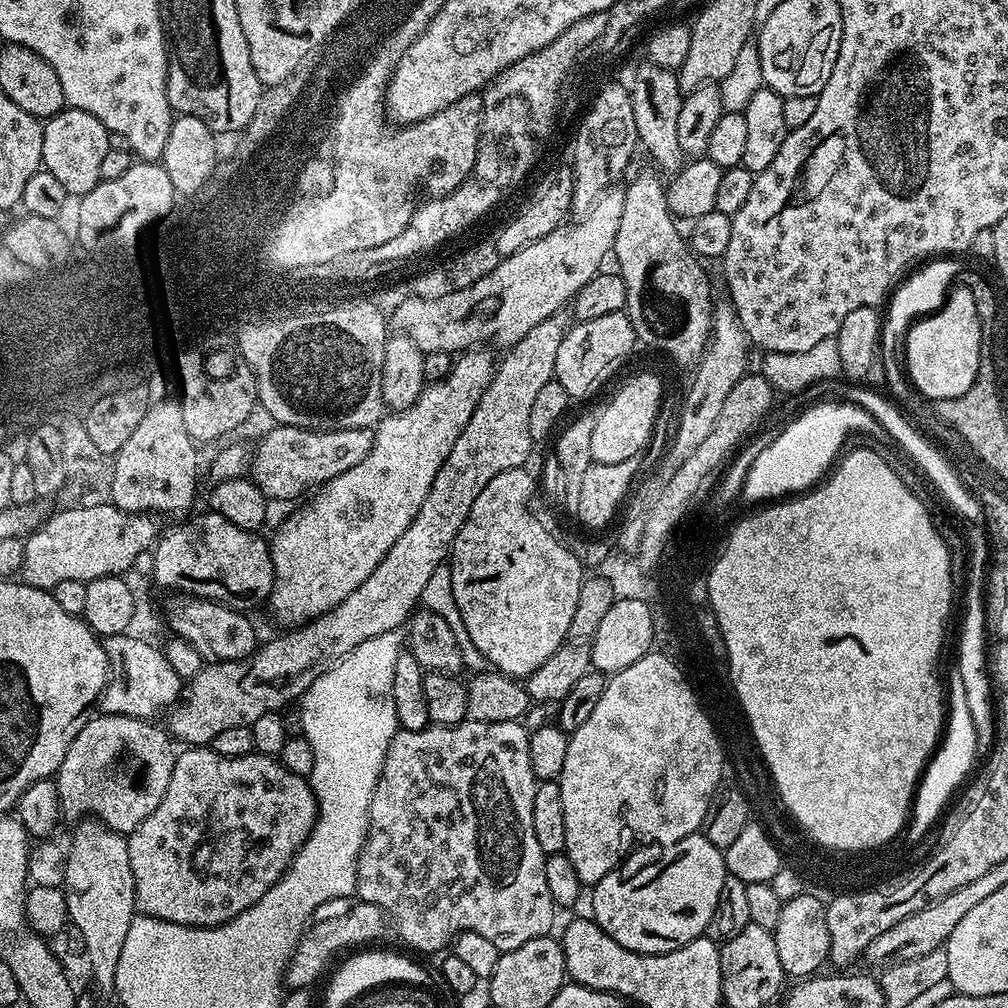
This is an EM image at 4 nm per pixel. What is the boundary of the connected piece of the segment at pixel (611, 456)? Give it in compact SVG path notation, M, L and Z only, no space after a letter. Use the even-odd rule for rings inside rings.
M652 372L632 376L612 396L612 401L598 412L594 434L590 437L590 454L598 462L626 462L626 458L639 455L653 438L656 418L662 412L660 395L664 388Z

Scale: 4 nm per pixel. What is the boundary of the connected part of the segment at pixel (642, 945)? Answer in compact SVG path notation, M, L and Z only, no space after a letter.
M693 834L671 845L667 852L668 856L658 857L653 864L638 869L625 880L620 877L619 871L606 874L606 878L602 878L591 889L591 919L626 950L634 950L647 956L663 956L664 953L678 950L705 935L710 918L714 918L714 906L718 906L722 882L729 876L724 866L723 851L714 847L703 834Z

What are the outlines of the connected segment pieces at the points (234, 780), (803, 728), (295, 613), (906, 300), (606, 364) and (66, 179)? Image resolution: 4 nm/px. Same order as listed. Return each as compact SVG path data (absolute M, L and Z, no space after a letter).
M188 746L177 755L174 762L174 774L170 774L170 786L166 786L166 794L162 794L162 802L158 802L158 806L154 810L154 814L146 817L133 832L127 833L128 853L130 854L130 870L134 870L134 890L136 891L136 910L141 916L153 916L154 918L162 918L162 922L174 922L182 926L194 926L195 928L213 928L219 924L226 924L235 921L238 914L242 914L250 906L254 906L258 902L258 898L262 898L262 894L266 894L266 890L270 890L270 886L274 886L274 882L278 882L278 878L282 878L282 874L292 864L292 859L299 852L300 848L306 842L306 838L310 834L310 830L316 825L316 795L312 793L311 783L305 777L298 774L290 774L290 770L286 770L280 765L279 759L271 756L262 756L253 754L251 756L243 756L242 758L226 758L222 754L218 754L211 746Z
M856 448L844 458L819 486L795 498L761 507L758 514L748 514L748 524L744 524L744 528L727 533L728 541L720 557L710 564L716 572L709 571L706 581L708 602L720 612L719 625L724 636L728 636L728 653L732 672L736 672L740 700L744 700L744 708L748 716L752 716L754 734L759 737L762 751L768 752L770 767L776 772L776 781L784 788L785 798L792 804L792 813L800 815L819 840L828 840L828 844L836 844L839 848L861 848L863 844L876 844L876 840L890 838L895 841L899 837L900 827L904 828L909 819L910 805L921 775L945 731L946 692L942 684L940 688L940 680L936 677L936 659L940 656L944 627L952 612L952 556L927 506L878 453Z
M469 350L457 355L453 359L451 370L444 377L440 380L425 383L424 388L420 391L420 397L412 406L381 416L377 424L374 425L370 454L366 454L366 458L362 462L358 462L358 466L353 466L350 470L346 470L344 474L338 474L319 485L314 492L316 497L309 504L302 505L297 512L290 513L281 522L280 529L273 536L270 536L272 569L276 575L276 581L272 584L270 604L276 607L277 618L282 623L288 624L284 626L307 624L308 621L321 616L326 610L338 606L338 602L342 602L342 598L354 594L354 590L358 590L358 586L362 586L362 582L366 582L366 578L370 578L370 574L374 574L374 566L378 566L378 562L382 562L382 558L388 553L390 546L394 546L394 542L398 542L398 538L402 536L402 530L406 530L406 526L410 526L410 522L414 520L414 514L418 514L418 506L422 506L422 502L426 500L426 494L430 494L430 486L434 482L438 470L442 470L442 462L446 462L446 454L450 454L450 450L454 450L454 442L458 442L458 434L462 434L466 422L470 422L470 414L476 409L481 394L486 390L486 386L490 386L492 376L496 372L497 361L494 356L492 360L492 356L488 352L491 351Z
M946 256L943 258L934 258L917 267L910 275L902 280L897 288L891 293L885 309L880 336L880 351L884 360L886 369L886 390L889 397L897 404L902 404L903 408L914 412L921 401L916 399L916 392L909 384L907 375L907 335L912 324L916 319L925 315L931 315L944 304L951 286L959 277L962 271L962 265L959 259Z
M627 311L573 323L562 338L562 346L558 346L554 378L573 401L588 400L627 362L632 347L637 344L638 337Z
M65 107L57 116L43 121L42 158L43 171L54 174L58 182L68 191L69 197L79 198L94 186L100 184L102 174L102 158L108 153L108 128L94 118L94 114L86 114L86 110Z

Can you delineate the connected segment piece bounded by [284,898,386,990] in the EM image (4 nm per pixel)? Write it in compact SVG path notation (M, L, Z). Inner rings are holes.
M337 898L318 906L310 929L301 936L296 949L292 951L292 957L288 959L288 966L284 970L284 984L292 990L311 989L312 983L337 963L336 955L339 952L344 954L349 950L375 945L375 940L384 932L384 923L386 924L386 917L383 910L359 898Z

